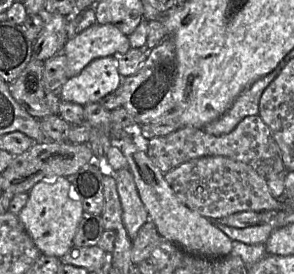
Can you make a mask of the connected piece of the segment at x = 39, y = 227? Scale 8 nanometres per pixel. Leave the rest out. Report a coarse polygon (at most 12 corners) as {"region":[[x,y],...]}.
{"region":[[67,177],[44,178],[18,218],[62,258],[84,213]]}

